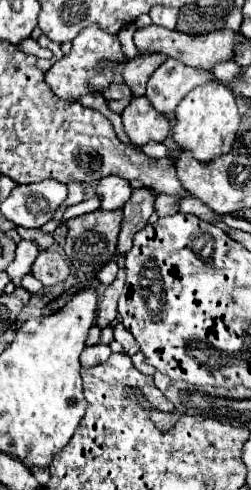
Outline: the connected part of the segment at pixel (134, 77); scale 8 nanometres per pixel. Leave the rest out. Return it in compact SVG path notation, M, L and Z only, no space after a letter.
M152 53L152 55L144 55L144 57L136 57L124 63L122 69L122 77L124 83L130 87L134 97L142 97L146 91L146 83L150 79L150 75L160 67L160 63L166 57L160 53Z

